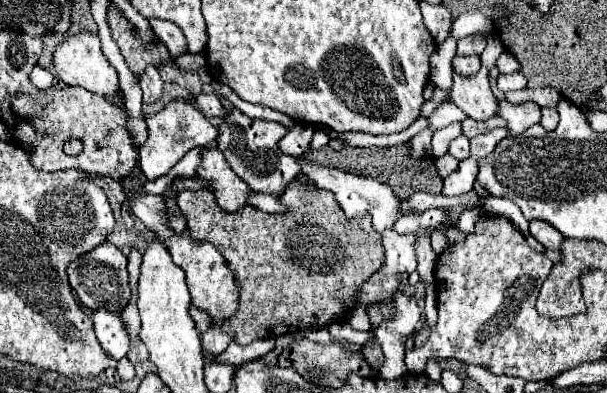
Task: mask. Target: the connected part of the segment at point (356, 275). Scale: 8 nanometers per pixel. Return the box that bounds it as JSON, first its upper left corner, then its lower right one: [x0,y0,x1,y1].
[179,181,385,345]

